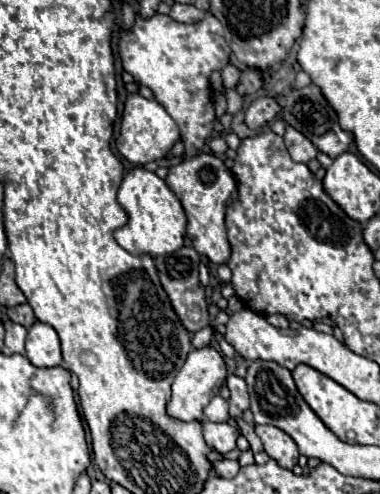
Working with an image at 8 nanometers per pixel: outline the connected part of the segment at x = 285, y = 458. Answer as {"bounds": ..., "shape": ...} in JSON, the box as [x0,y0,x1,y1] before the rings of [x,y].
{"bounds":[255,425,299,469],"shape":[[[255,425],[255,433],[263,443],[265,453],[279,463],[279,467],[293,469],[299,457],[299,449],[295,441],[281,429],[273,425]]]}

